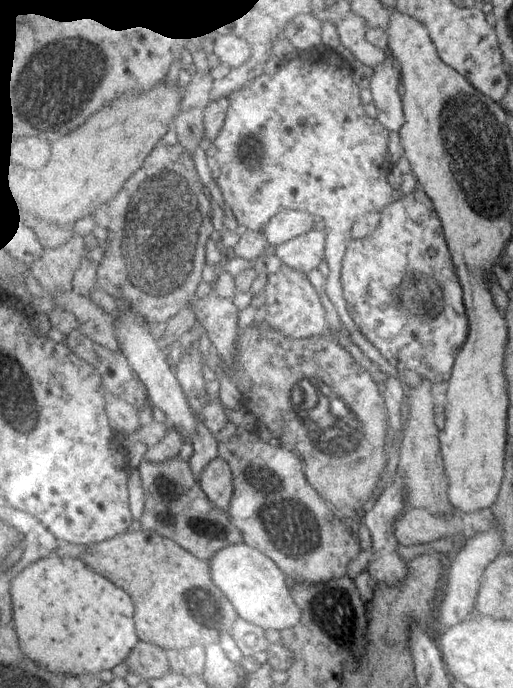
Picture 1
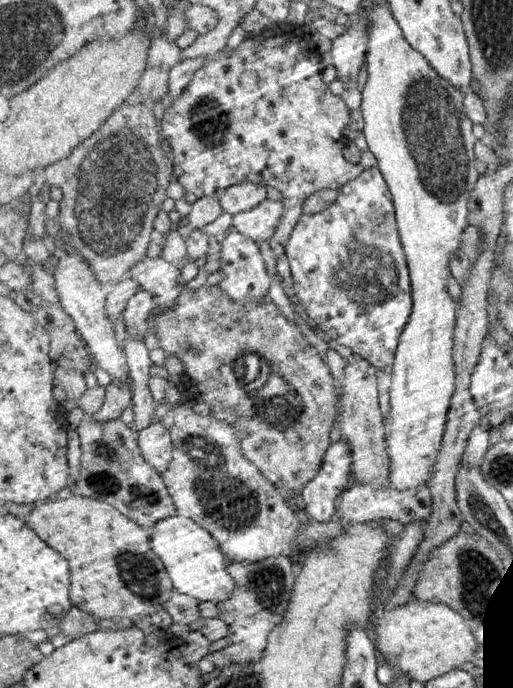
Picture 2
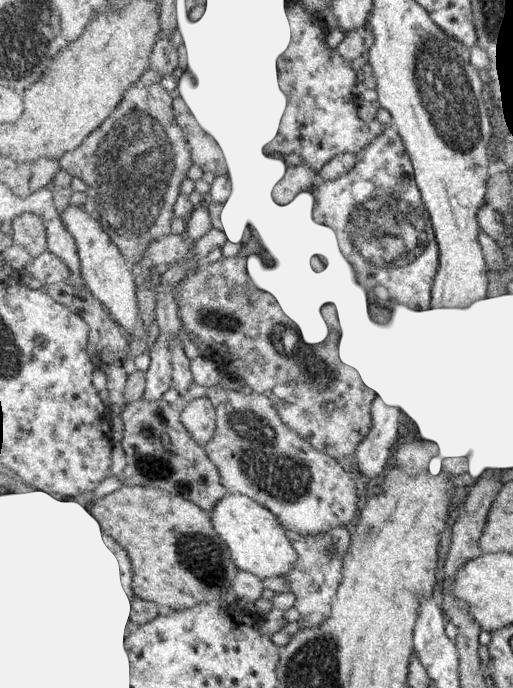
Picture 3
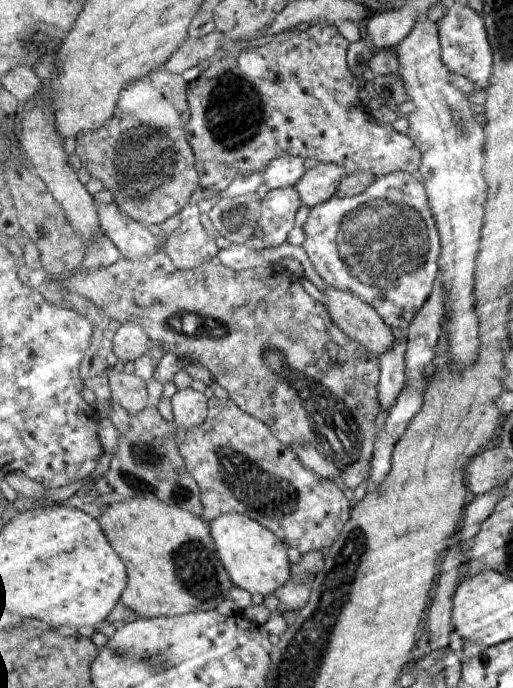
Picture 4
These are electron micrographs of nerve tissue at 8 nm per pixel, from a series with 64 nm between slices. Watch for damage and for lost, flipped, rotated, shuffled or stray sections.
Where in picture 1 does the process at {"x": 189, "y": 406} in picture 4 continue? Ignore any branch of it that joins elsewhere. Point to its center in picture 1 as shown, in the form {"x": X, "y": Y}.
{"x": 217, "y": 481}

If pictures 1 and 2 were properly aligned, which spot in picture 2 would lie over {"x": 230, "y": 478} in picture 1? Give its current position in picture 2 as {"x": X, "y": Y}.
{"x": 168, "y": 446}

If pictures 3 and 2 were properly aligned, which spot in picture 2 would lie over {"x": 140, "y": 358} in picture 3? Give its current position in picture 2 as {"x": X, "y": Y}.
{"x": 103, "y": 373}

